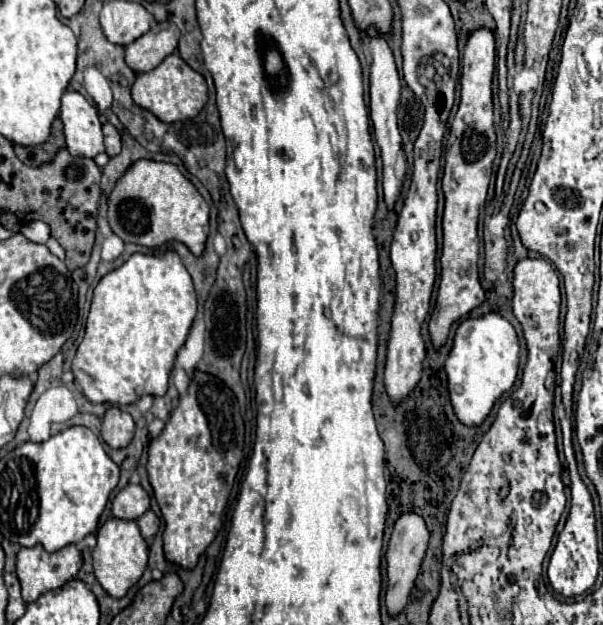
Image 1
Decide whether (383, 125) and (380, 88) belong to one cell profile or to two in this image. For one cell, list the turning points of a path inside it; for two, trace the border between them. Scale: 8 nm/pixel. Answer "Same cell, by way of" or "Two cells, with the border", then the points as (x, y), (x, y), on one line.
Same cell, by way of (375, 104)

